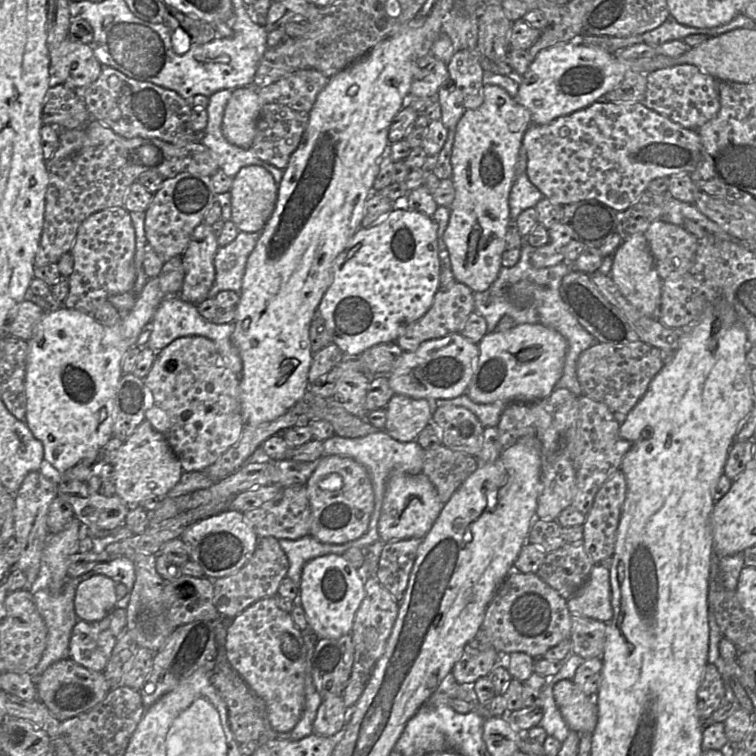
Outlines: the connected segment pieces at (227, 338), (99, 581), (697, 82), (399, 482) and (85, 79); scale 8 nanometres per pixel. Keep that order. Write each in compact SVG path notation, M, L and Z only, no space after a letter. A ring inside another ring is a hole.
M166 296L157 308L151 323L152 330L148 341L148 348L155 353L161 352L177 338L185 336L203 336L214 342L224 361L232 371L240 377L243 363L237 348L231 342L231 335L235 329L234 321L216 324L202 317L197 309L197 305L182 300L180 296Z
M95 575L76 589L74 609L79 620L99 622L116 608L116 582L105 575Z
M691 64L655 70L647 74L643 104L682 127L697 131L720 109L719 80Z
M392 473L386 484L378 522L380 540L387 543L410 538L423 539L432 528L443 506L436 489L423 473L416 475Z
M67 37L49 54L50 86L62 83L82 90L97 80L101 73L102 65L89 44L75 42Z

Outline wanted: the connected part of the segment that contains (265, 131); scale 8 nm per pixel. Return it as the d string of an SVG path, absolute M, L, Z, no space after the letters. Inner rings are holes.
M314 69L298 70L258 90L260 114L252 150L262 161L285 170L308 125L310 111L330 78Z

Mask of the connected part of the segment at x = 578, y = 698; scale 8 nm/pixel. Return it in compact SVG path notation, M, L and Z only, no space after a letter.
M561 680L553 687L555 702L570 730L577 733L595 731L598 707L595 696L584 694L572 680Z

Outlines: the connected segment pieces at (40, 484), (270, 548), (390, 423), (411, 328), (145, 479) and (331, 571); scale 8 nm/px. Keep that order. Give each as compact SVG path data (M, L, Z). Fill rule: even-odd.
M43 459L38 470L29 472L14 496L14 537L20 545L20 559L14 567L24 572L27 582L24 590L31 590L37 579L45 541L49 535L47 514L50 504L58 496L58 487L64 480L50 463Z
M260 537L248 562L235 574L213 581L214 604L222 618L234 619L246 608L263 598L275 598L281 581L287 577L289 561L274 537Z
M395 394L386 406L384 430L399 442L415 441L420 432L431 423L433 407L427 399Z
M458 281L448 290L439 289L429 310L414 324L409 324L406 332L397 338L396 344L402 351L413 352L428 340L439 339L453 333L460 333L470 314L475 310L474 292Z
M144 420L124 442L113 461L115 494L130 508L153 497L165 497L179 482L183 470L166 438Z
M327 554L314 558L303 566L300 582L301 606L309 628L319 638L337 639L350 634L364 597L364 579L343 555Z

